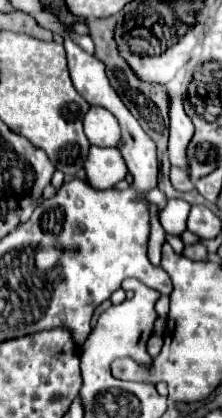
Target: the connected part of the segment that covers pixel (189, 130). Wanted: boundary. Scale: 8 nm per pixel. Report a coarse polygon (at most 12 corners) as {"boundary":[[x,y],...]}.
{"boundary":[[178,97],[170,107],[170,163],[188,171],[194,125]]}

